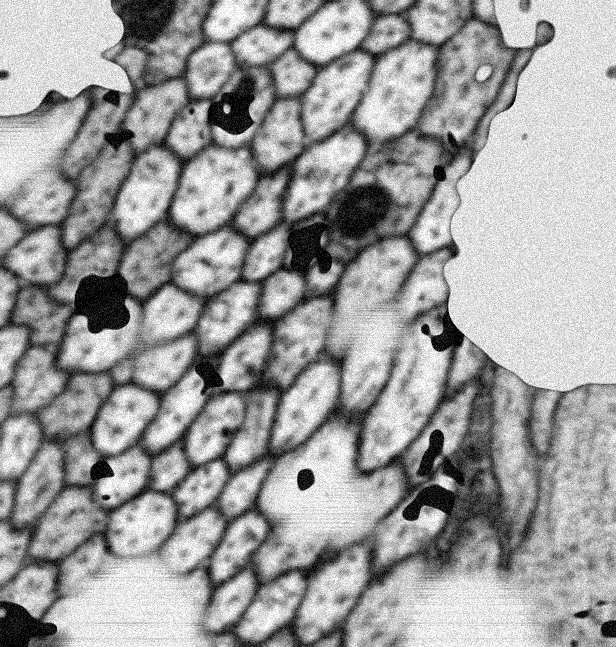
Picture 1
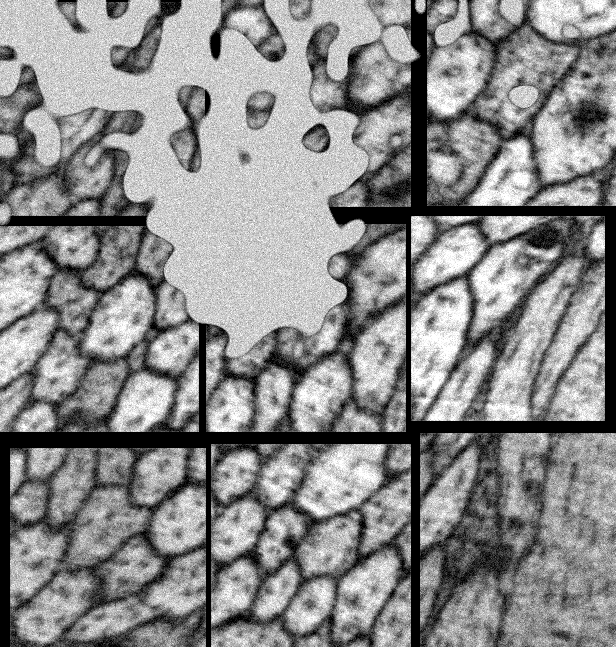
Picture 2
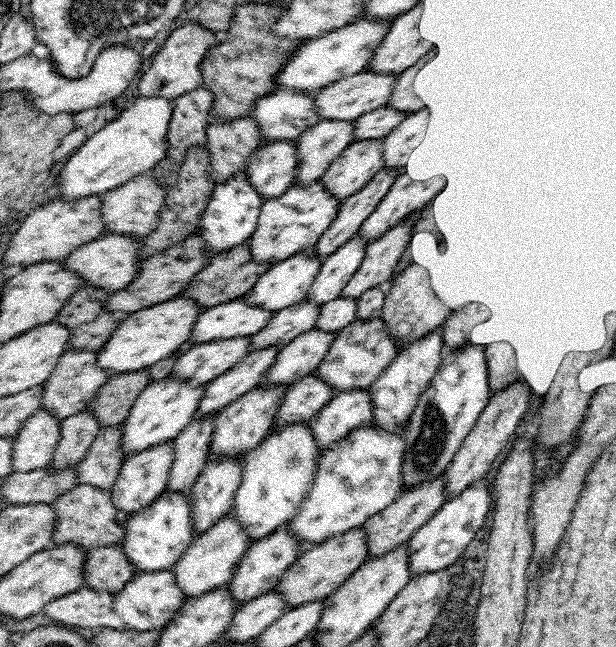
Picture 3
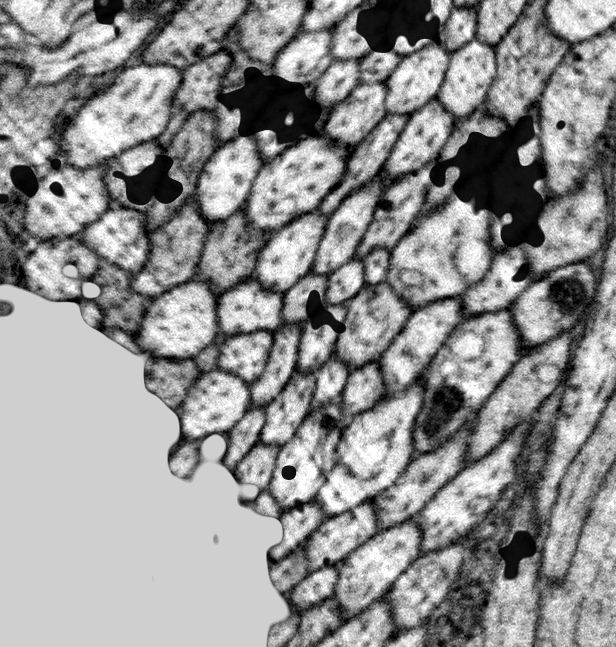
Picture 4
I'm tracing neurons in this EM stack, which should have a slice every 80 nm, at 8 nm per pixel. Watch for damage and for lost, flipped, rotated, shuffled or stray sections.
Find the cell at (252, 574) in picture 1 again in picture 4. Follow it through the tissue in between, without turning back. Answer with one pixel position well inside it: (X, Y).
(280, 578)

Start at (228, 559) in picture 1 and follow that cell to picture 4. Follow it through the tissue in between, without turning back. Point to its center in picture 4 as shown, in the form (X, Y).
(293, 527)

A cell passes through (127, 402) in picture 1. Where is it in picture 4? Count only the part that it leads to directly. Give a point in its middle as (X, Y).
(218, 401)

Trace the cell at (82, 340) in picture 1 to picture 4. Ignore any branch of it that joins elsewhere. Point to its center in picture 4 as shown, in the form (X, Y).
(186, 319)

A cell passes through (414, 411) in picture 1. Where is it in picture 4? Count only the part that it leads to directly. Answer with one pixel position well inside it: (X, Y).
(468, 369)

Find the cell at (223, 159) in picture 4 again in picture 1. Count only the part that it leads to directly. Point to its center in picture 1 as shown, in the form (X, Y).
(143, 202)

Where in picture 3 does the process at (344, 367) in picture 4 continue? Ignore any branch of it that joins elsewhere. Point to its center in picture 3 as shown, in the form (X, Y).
(310, 394)

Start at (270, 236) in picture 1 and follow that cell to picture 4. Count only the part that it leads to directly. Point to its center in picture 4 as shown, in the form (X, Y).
(345, 229)

